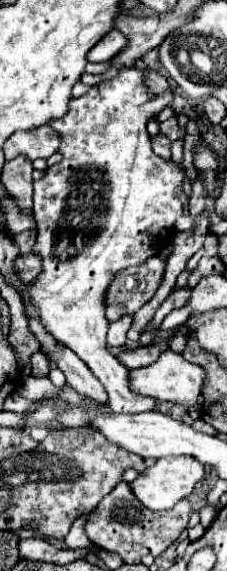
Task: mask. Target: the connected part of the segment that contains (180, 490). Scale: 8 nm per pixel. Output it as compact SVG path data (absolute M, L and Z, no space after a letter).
M164 457L158 459L152 467L146 467L132 483L130 489L134 497L148 509L152 511L162 511L162 509L172 509L174 503L180 499L188 497L194 489L194 485L204 477L204 467L192 459L192 457Z

